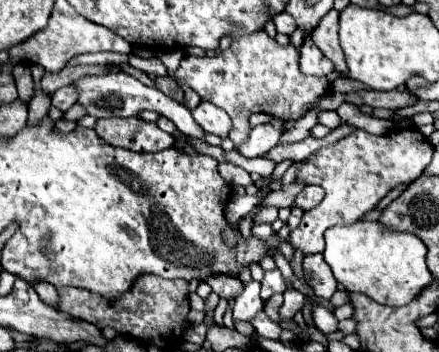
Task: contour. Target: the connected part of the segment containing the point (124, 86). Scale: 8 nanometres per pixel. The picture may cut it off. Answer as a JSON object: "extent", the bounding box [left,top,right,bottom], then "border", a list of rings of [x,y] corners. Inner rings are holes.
{"extent":[72,73,206,139],"border":[[[126,73],[86,75],[84,79],[76,79],[72,85],[78,89],[76,105],[82,105],[86,109],[86,113],[96,117],[96,119],[102,119],[102,117],[132,117],[132,115],[138,115],[140,111],[152,109],[152,111],[158,111],[160,115],[168,117],[178,127],[178,131],[188,135],[188,137],[204,139],[204,135],[206,135],[202,131],[202,127],[194,121],[190,109],[186,109],[184,105],[180,105],[180,103],[172,101],[170,97],[166,97],[160,89],[146,87],[138,79],[134,79],[134,77],[126,75]]]}

